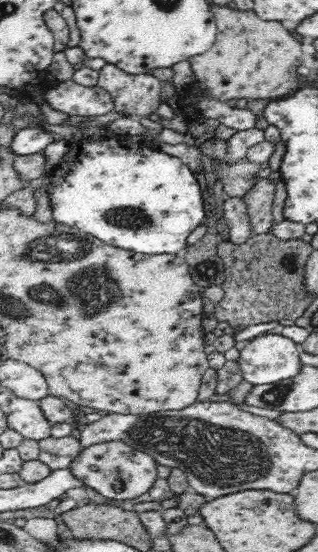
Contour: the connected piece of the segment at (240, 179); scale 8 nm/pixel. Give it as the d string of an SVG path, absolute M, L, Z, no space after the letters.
M246 158L237 161L234 165L225 163L214 163L215 172L218 178L223 180L224 191L228 197L243 197L245 192L253 186L253 174L257 174L264 165L258 165Z

